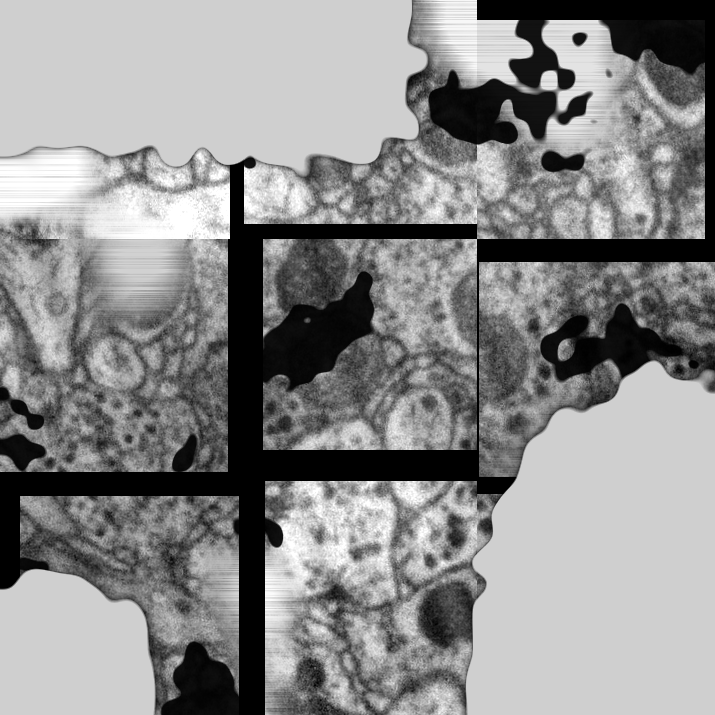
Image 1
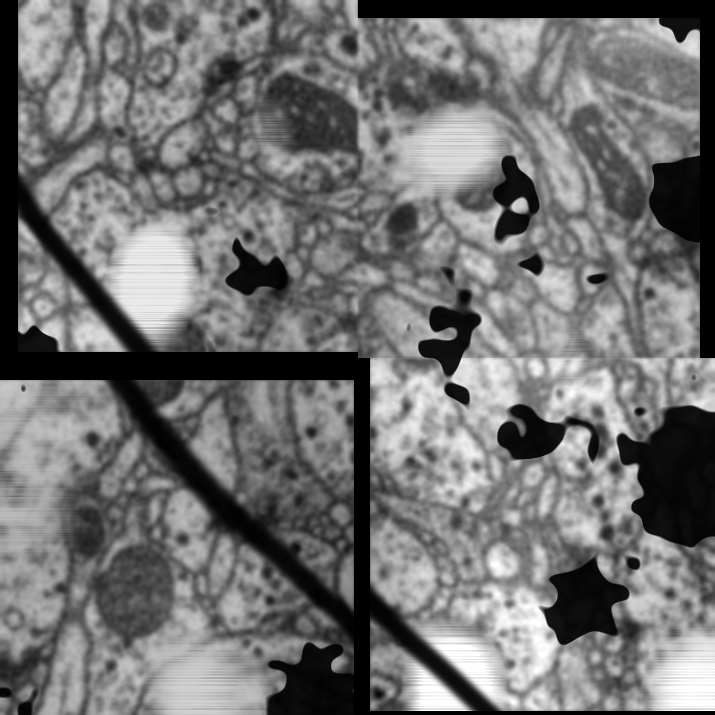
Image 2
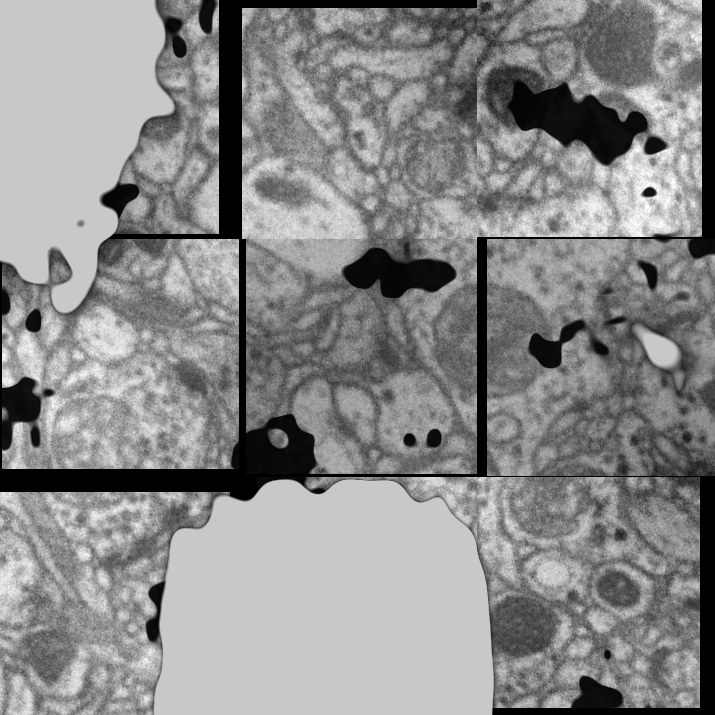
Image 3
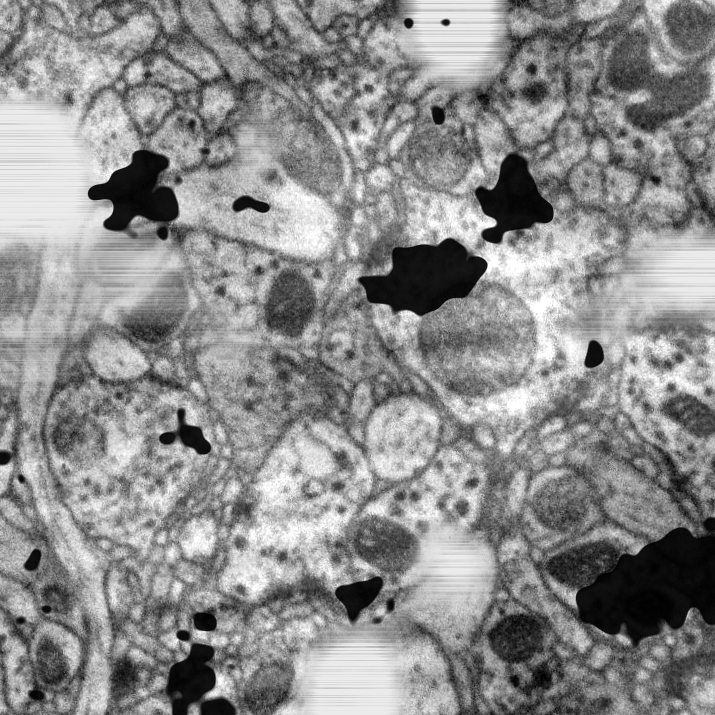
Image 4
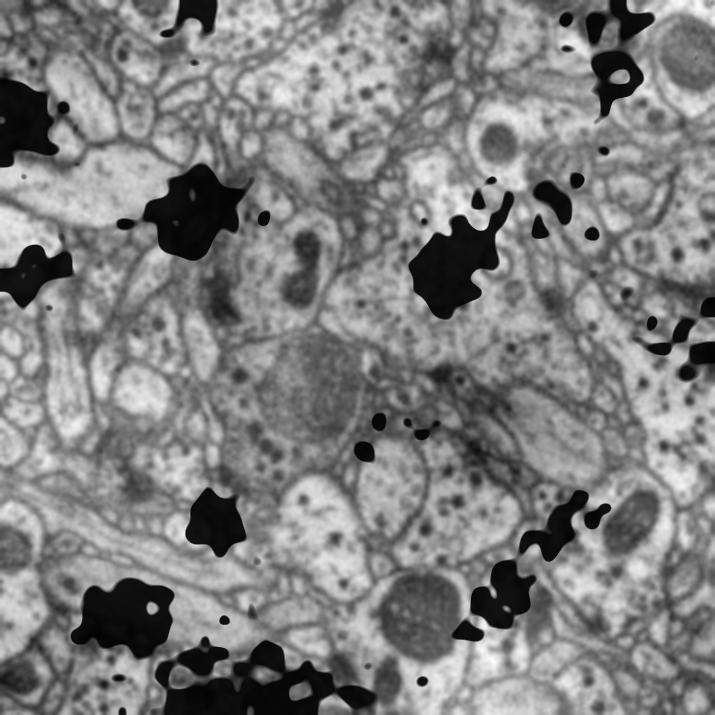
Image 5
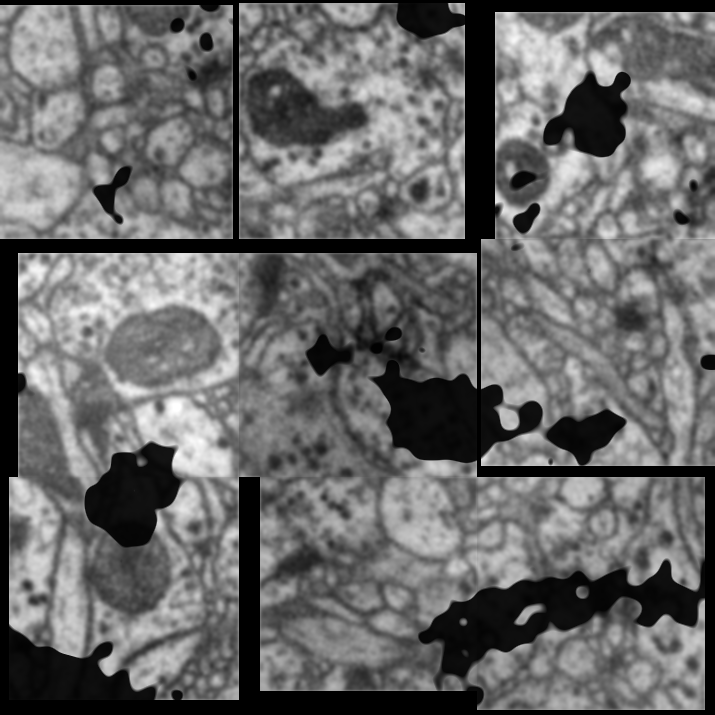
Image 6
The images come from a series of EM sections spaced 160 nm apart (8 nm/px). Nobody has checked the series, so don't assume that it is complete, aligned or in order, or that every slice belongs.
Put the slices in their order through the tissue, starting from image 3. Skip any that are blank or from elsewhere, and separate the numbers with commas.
3, 4, 1, 5, 6, 2

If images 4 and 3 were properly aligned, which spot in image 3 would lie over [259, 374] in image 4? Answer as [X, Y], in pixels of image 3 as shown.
[266, 371]

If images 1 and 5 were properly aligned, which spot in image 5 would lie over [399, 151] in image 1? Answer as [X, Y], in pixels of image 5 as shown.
[394, 165]

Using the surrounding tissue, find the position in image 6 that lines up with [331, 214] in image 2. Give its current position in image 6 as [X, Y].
[315, 211]

